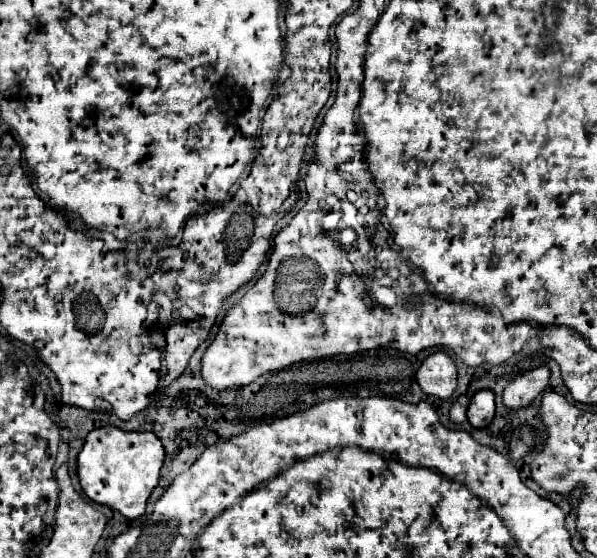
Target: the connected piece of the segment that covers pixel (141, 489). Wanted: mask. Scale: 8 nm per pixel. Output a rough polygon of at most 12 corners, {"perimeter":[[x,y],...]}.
{"perimeter":[[93,429],[89,499],[139,519],[165,459],[153,433]]}

